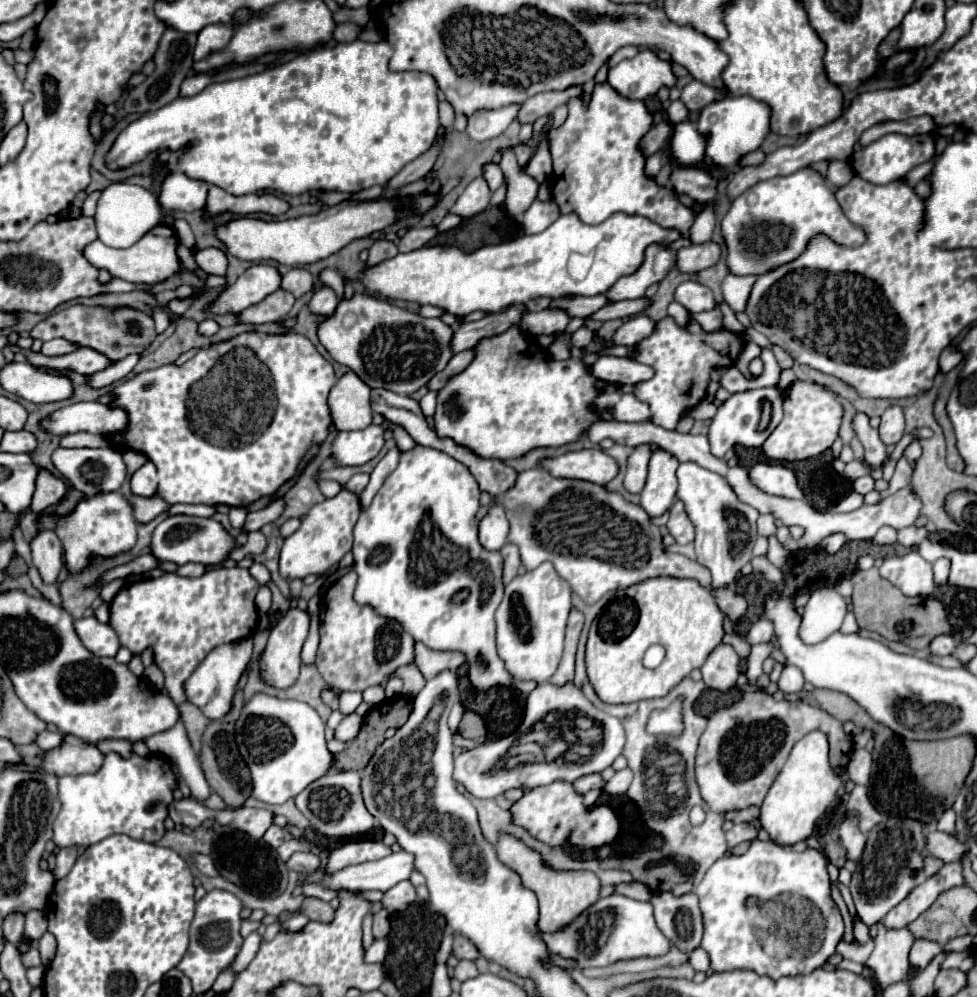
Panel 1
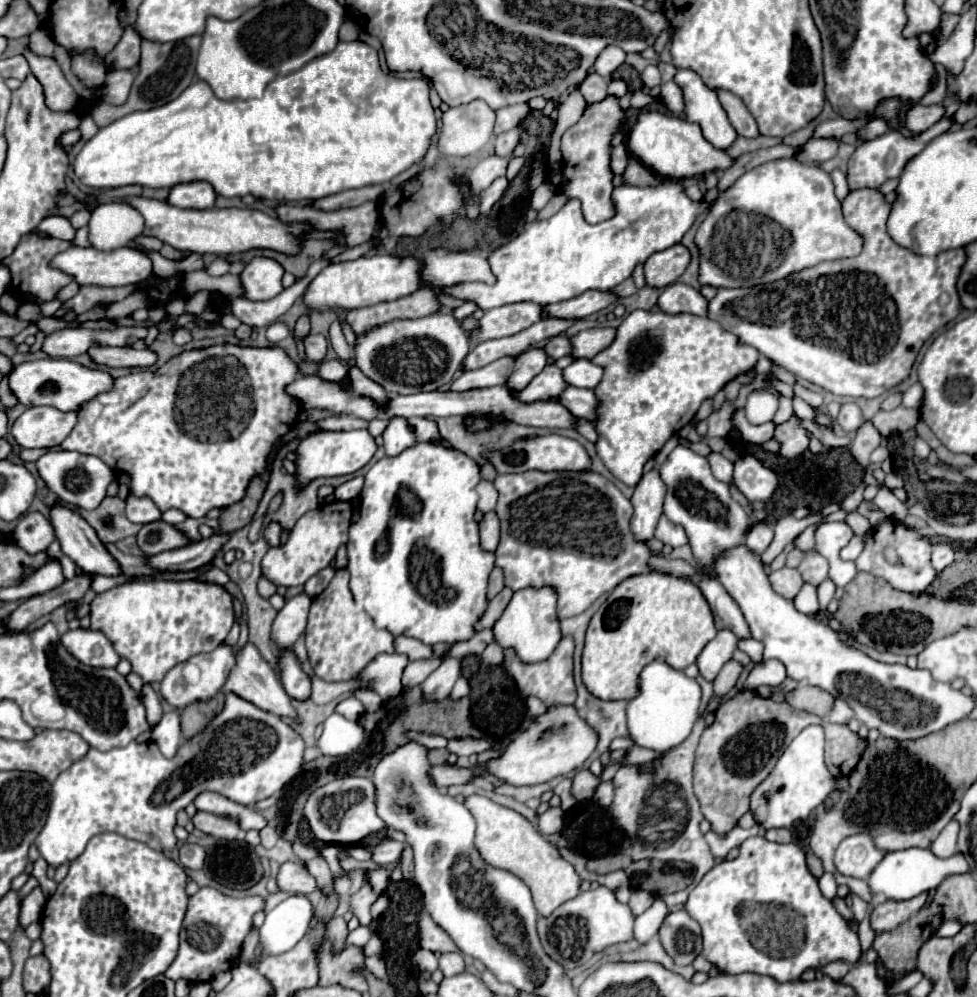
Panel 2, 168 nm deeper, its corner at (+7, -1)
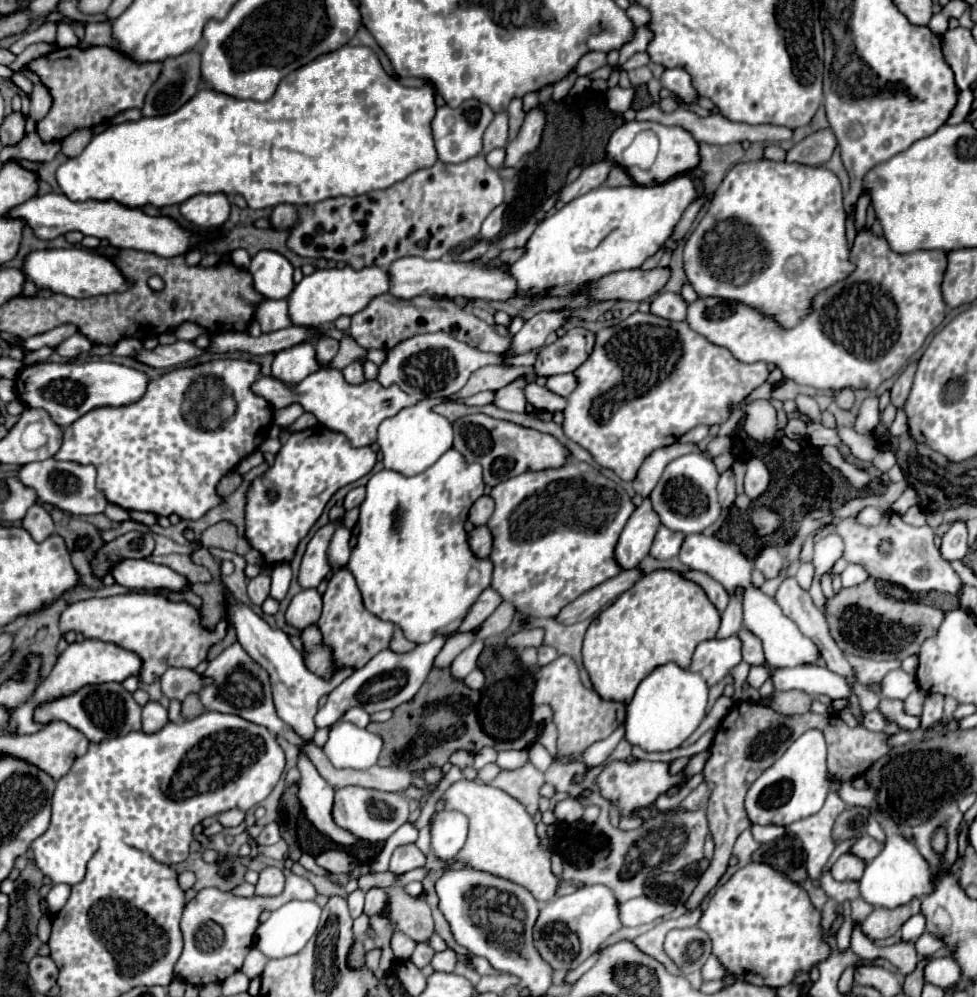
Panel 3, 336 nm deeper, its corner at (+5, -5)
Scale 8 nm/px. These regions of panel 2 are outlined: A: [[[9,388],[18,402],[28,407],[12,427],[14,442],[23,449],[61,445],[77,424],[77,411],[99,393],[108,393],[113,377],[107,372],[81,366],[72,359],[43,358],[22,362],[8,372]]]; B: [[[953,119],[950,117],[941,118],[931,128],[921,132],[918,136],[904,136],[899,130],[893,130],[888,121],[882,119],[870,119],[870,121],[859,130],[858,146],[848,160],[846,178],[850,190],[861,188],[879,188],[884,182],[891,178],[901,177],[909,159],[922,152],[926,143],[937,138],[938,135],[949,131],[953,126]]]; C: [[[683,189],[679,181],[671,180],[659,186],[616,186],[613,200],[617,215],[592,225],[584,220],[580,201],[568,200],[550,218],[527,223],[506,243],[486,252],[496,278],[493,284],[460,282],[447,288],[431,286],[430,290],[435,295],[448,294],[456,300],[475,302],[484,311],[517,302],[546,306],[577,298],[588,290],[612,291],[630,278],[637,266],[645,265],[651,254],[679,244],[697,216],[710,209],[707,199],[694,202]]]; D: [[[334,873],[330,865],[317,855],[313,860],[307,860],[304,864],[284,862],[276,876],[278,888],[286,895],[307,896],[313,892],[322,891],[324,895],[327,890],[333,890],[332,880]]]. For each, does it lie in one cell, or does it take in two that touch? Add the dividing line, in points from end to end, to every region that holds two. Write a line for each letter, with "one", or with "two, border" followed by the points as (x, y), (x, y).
A: two, border (28, 407), (49, 405), (65, 412), (76, 411)
B: two, border (892, 130), (882, 133), (871, 140), (859, 142)
C: one
D: two, border (303, 864), (315, 878), (321, 890)

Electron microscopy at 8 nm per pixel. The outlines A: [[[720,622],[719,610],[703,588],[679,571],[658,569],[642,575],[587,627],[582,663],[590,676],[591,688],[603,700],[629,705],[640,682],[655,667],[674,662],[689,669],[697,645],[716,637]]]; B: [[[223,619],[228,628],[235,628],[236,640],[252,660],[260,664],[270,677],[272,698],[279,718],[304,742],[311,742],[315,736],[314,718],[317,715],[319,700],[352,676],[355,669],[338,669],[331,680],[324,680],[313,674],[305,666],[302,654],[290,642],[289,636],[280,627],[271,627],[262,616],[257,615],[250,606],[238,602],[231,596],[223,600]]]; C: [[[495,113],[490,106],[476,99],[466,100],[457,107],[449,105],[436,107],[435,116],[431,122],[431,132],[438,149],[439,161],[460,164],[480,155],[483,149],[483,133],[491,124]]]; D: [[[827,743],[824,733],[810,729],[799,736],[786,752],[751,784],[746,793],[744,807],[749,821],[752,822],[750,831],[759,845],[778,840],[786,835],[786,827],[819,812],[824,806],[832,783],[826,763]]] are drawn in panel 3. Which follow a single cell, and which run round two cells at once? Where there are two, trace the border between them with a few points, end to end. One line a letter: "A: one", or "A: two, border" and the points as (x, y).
A: one
B: one
C: one
D: two, border (752, 824), (776, 824), (785, 827)

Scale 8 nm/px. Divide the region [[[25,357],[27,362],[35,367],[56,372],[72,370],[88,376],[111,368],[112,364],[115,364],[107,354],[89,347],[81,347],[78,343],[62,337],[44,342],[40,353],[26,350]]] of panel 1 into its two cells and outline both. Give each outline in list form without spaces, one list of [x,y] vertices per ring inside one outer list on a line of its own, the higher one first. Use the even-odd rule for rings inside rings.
[[[58,337],[57,339],[44,342],[41,352],[42,355],[47,357],[58,357],[72,353],[72,351],[76,351],[79,347],[81,346],[78,343]]]
[[[79,347],[72,353],[58,357],[47,357],[42,355],[42,352],[34,353],[31,350],[26,350],[25,357],[27,362],[35,365],[35,367],[51,369],[56,372],[72,370],[88,376],[111,368],[112,364],[115,364],[115,361],[107,357],[107,354],[100,353],[100,351],[89,347]]]

